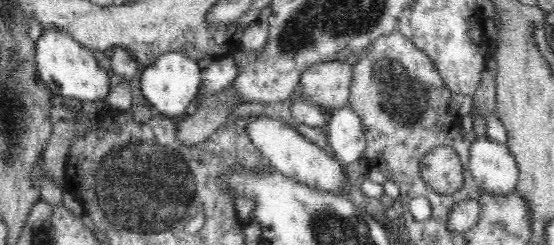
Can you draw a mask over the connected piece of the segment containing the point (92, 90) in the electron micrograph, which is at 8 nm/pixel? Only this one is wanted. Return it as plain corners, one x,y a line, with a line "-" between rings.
44,29
36,42
36,65
40,79
61,102
102,102
112,90
110,73
99,67
99,55
58,29

